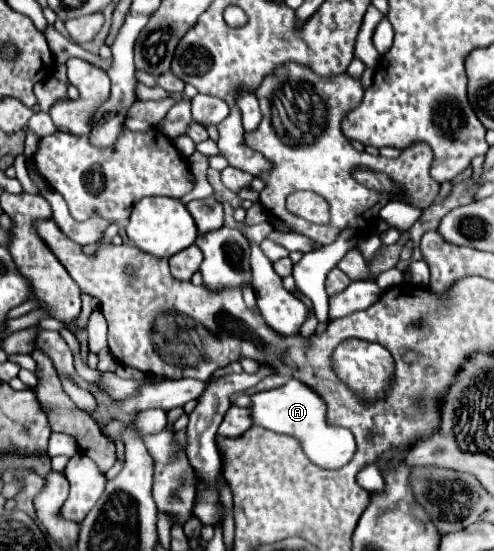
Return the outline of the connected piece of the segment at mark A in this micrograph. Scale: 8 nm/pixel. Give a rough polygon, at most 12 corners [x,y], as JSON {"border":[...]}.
{"border":[[292,378],[252,394],[254,426],[298,439],[314,464],[339,469],[352,432],[328,426],[324,400]]}

